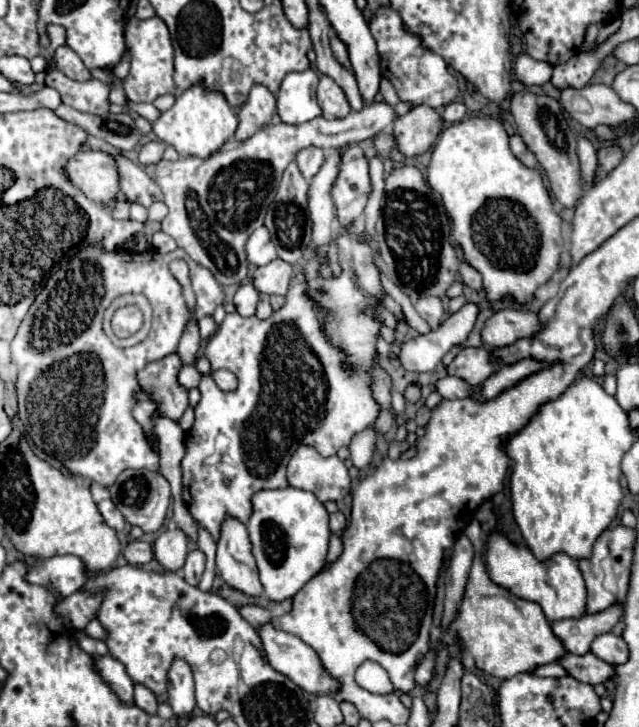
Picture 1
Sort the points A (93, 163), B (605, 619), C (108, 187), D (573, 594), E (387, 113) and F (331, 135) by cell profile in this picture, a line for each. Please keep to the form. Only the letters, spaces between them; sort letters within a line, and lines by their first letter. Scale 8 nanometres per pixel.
A C
B
D
E F

